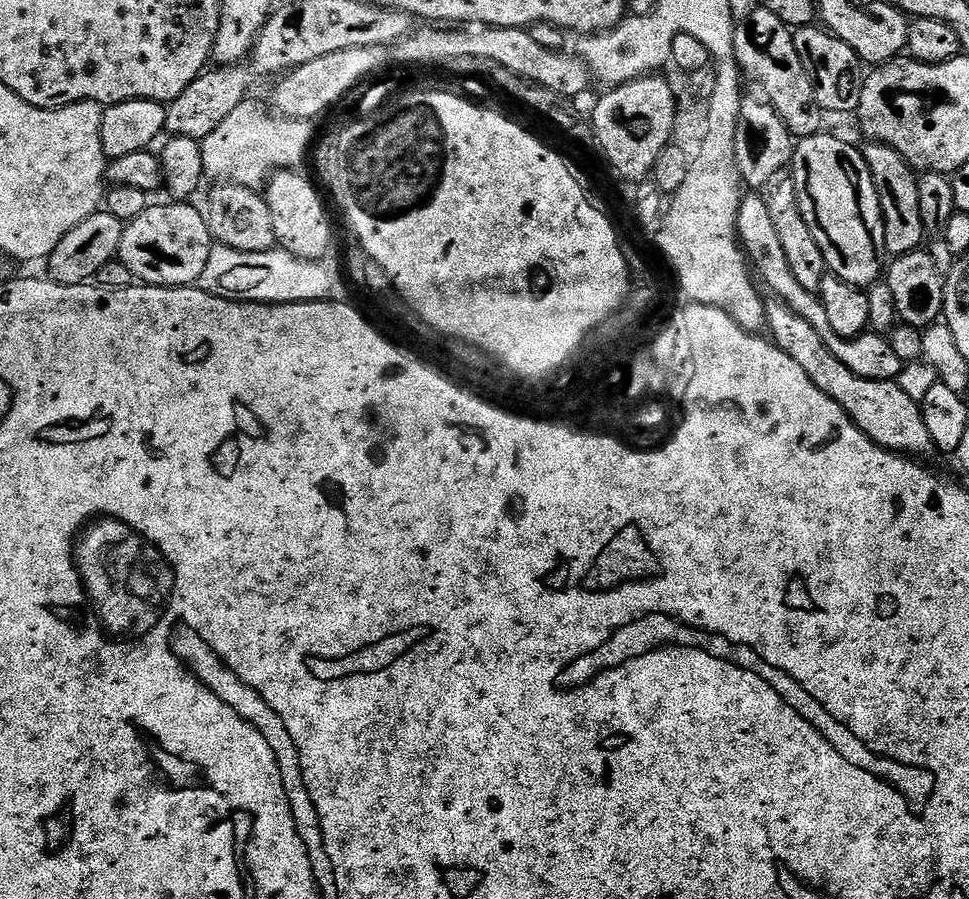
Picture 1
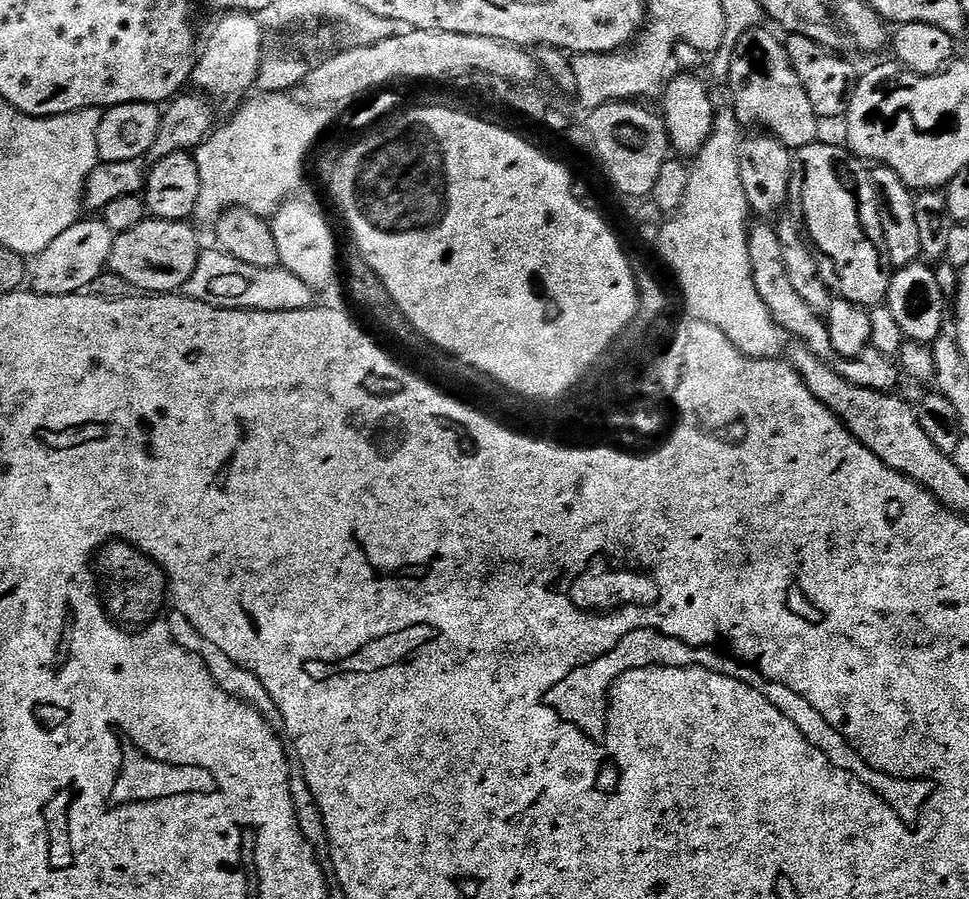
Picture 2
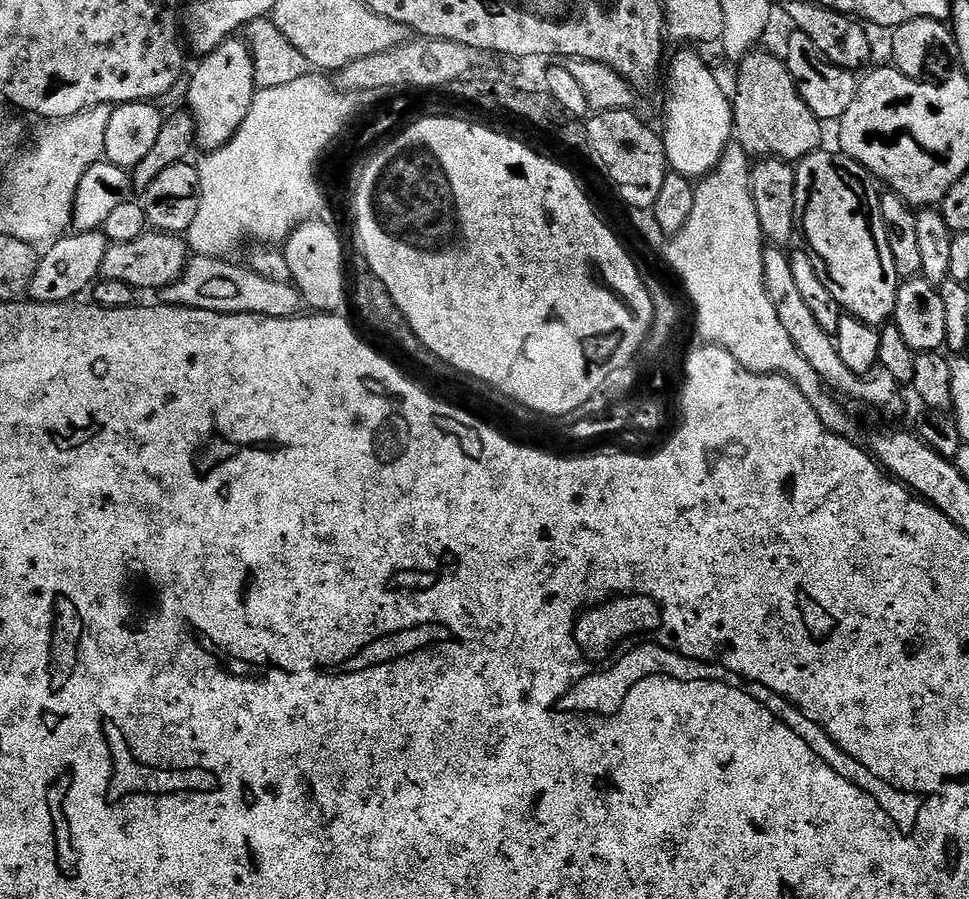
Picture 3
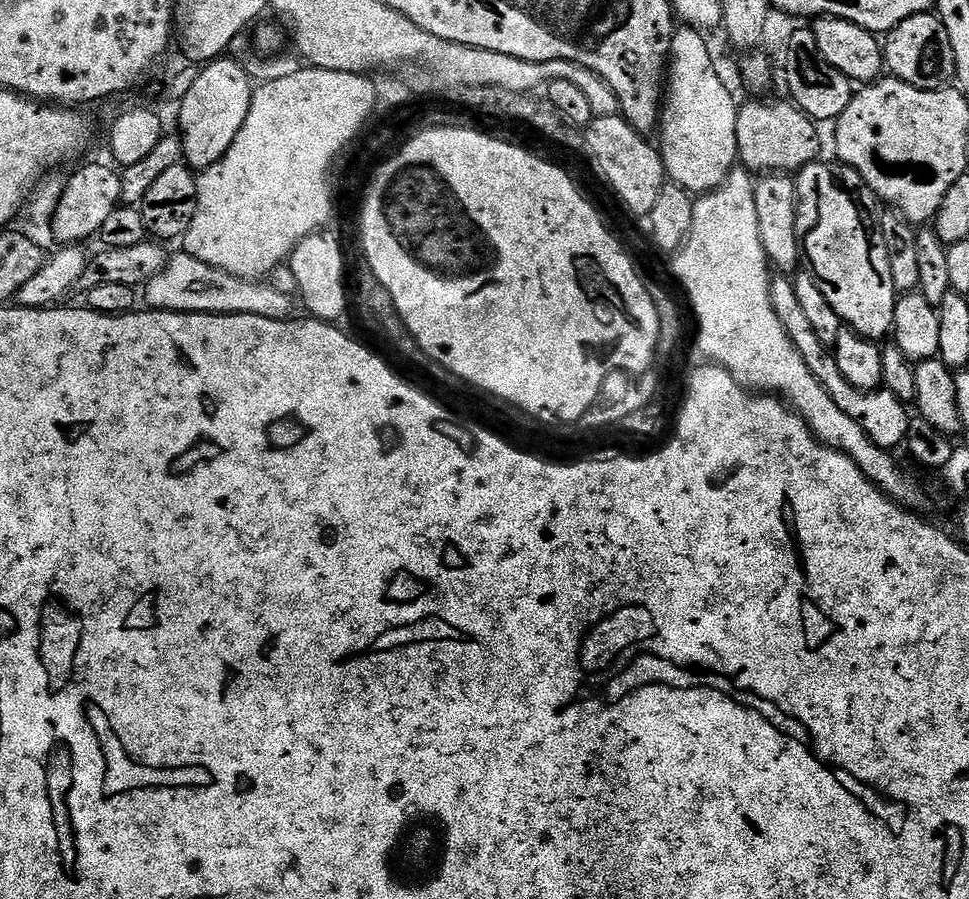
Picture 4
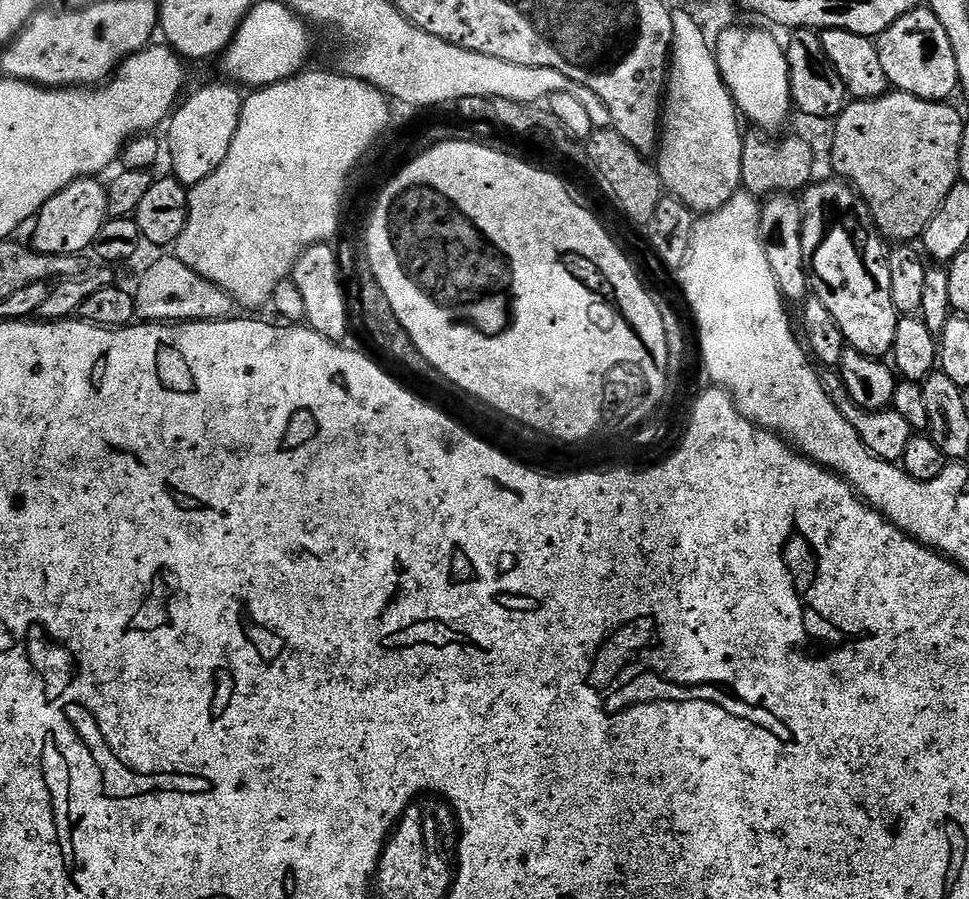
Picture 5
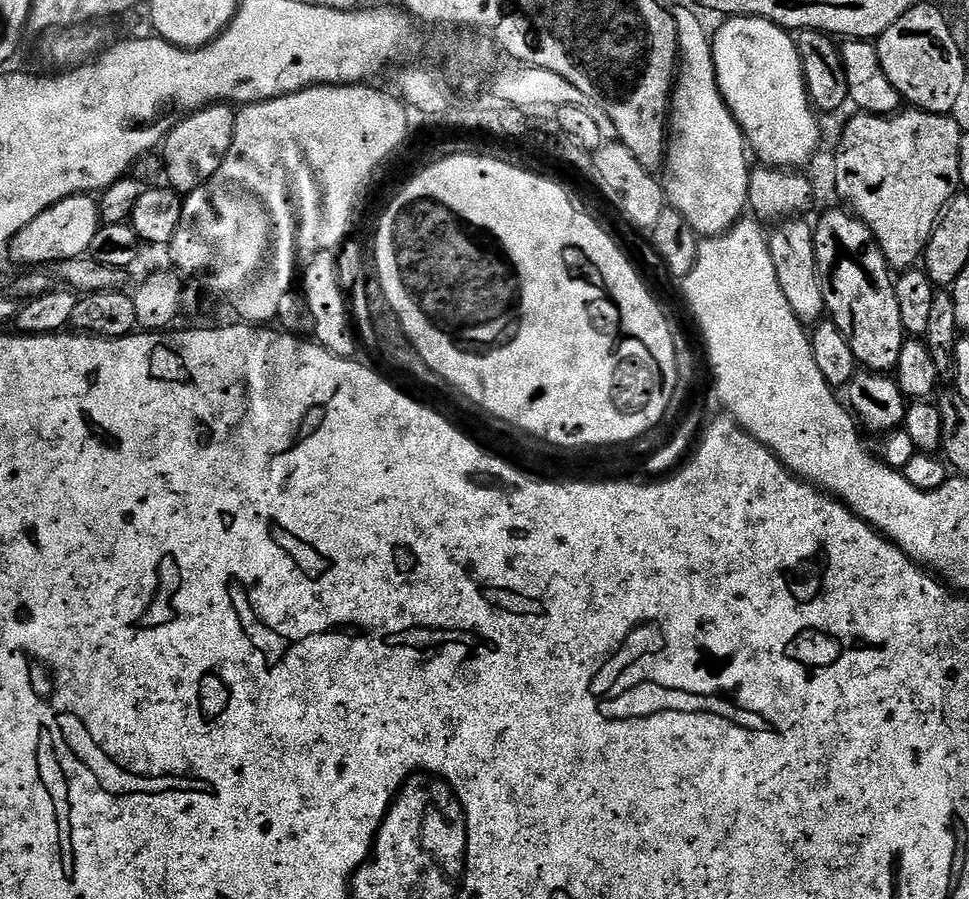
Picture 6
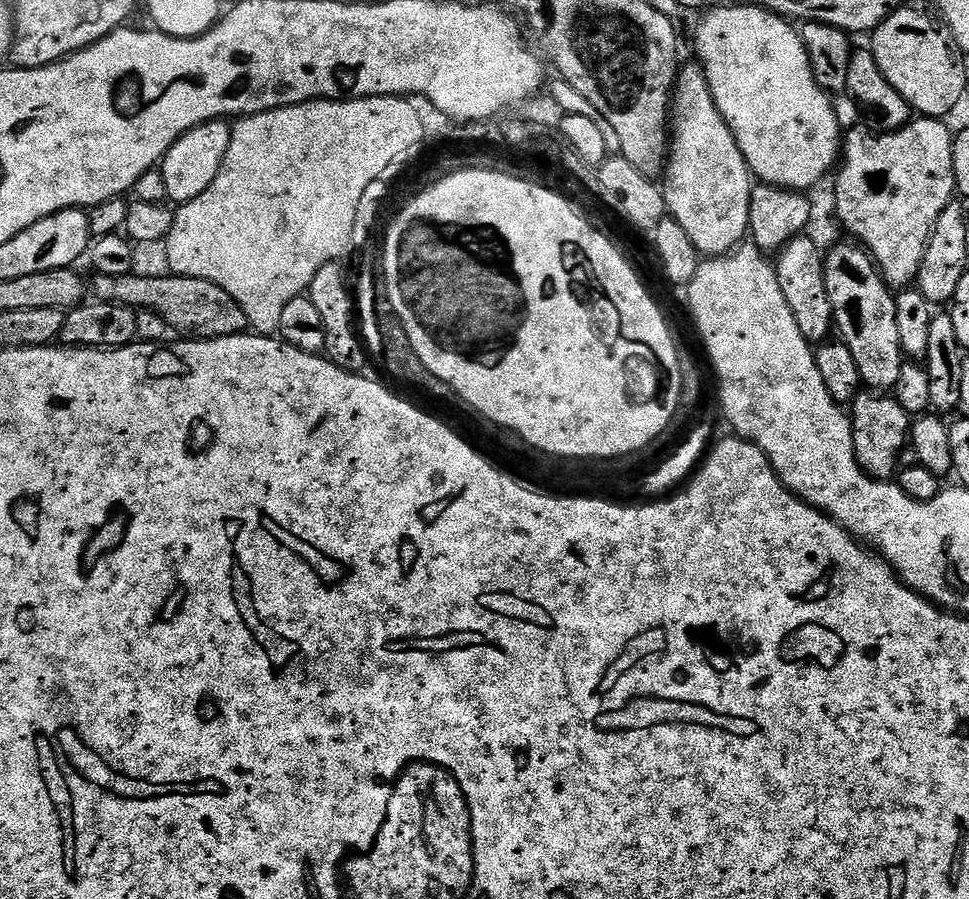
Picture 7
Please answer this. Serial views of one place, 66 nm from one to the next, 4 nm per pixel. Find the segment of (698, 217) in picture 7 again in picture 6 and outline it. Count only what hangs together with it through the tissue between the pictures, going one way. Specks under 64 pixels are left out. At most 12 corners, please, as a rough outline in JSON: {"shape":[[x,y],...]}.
{"shape":[[671,9],[678,71],[662,183],[697,237],[748,208],[750,163],[710,32]]}

